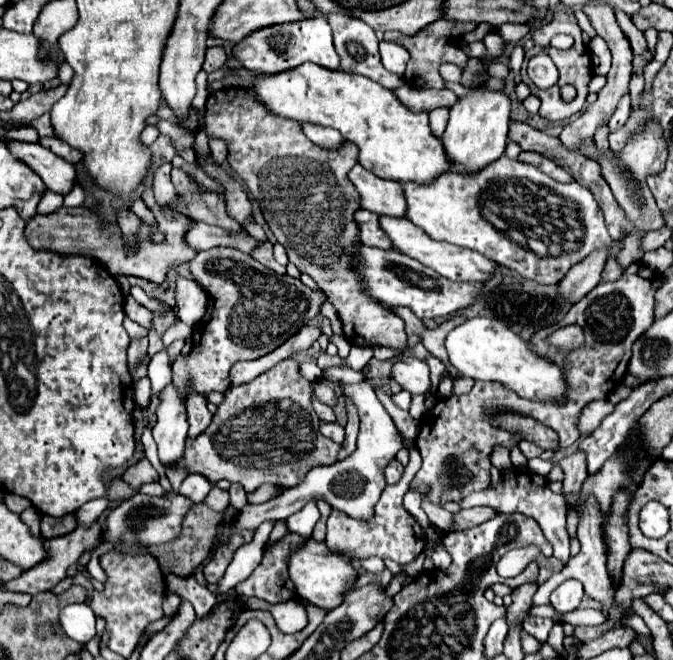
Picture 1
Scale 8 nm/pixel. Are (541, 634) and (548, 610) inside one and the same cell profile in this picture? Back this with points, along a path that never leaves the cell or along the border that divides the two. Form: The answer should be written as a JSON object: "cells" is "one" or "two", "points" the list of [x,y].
{"cells":"two","points":[[527,618],[546,618],[554,620],[554,623]]}

